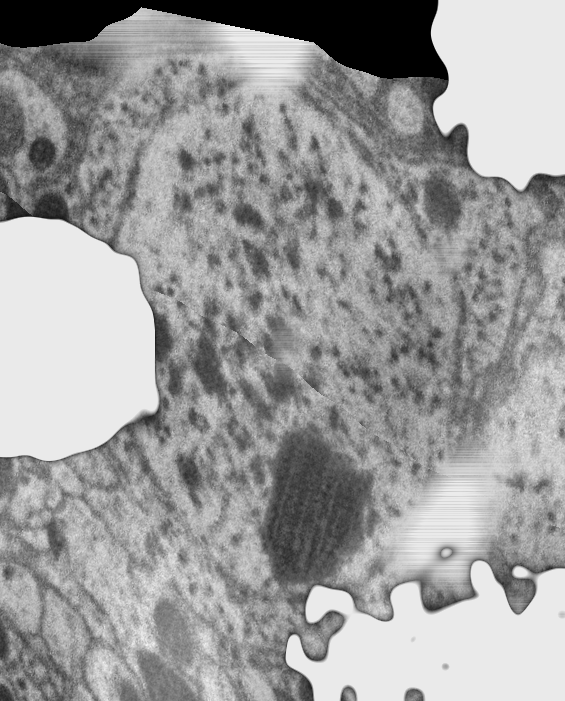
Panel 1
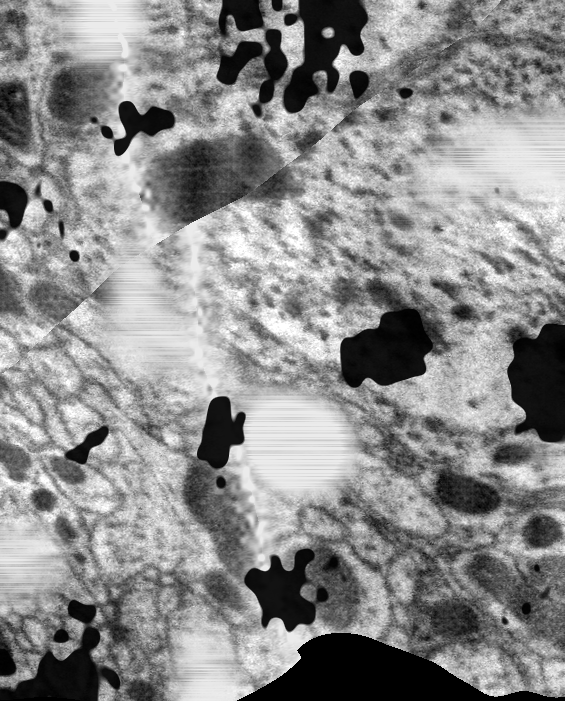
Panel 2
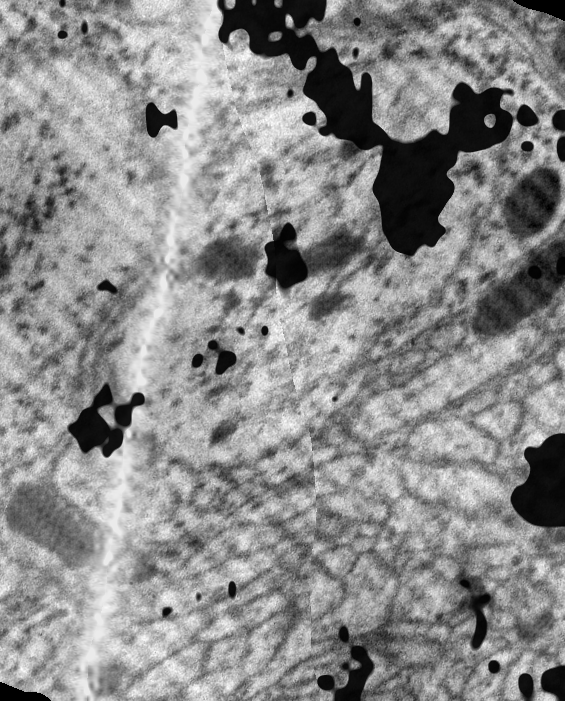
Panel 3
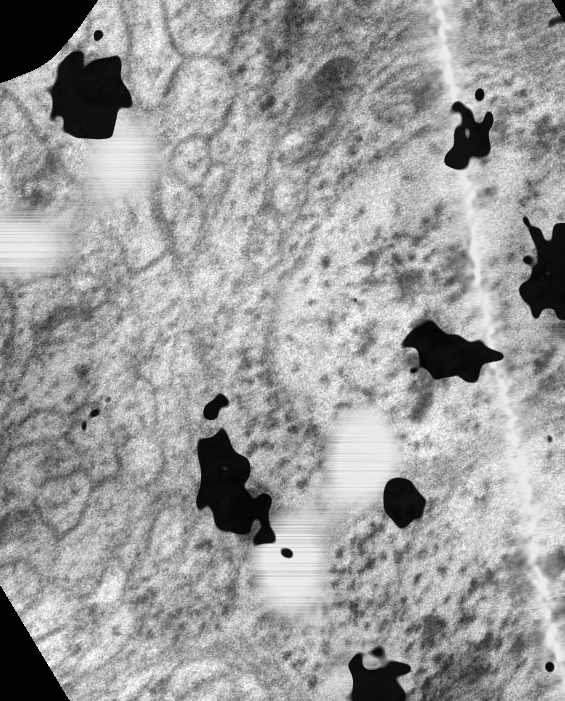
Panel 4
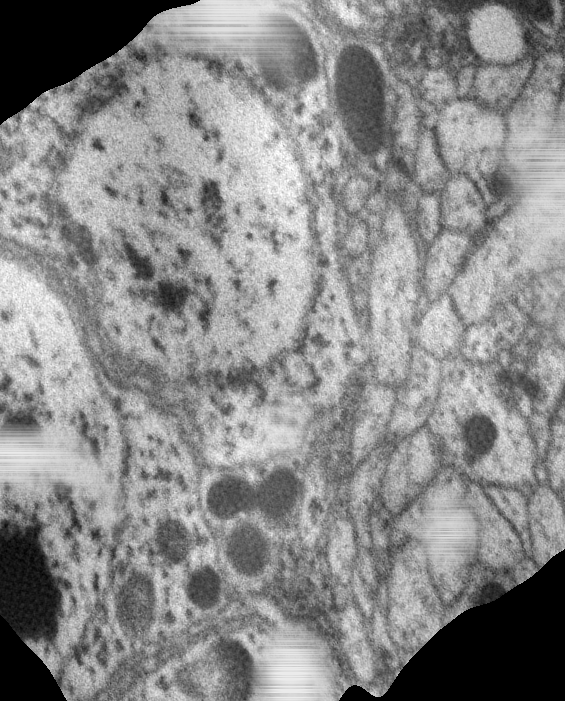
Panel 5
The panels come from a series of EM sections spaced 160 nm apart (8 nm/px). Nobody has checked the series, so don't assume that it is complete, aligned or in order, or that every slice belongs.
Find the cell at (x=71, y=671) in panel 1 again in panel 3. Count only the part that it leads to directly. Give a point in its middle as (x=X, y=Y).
(x=223, y=653)

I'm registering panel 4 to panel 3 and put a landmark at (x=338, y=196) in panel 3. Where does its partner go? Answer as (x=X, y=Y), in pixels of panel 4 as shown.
(x=439, y=282)

